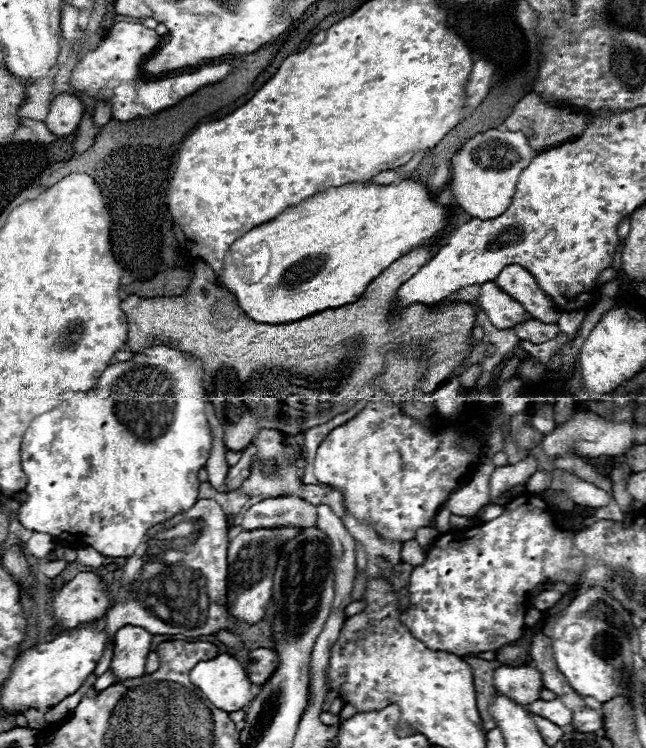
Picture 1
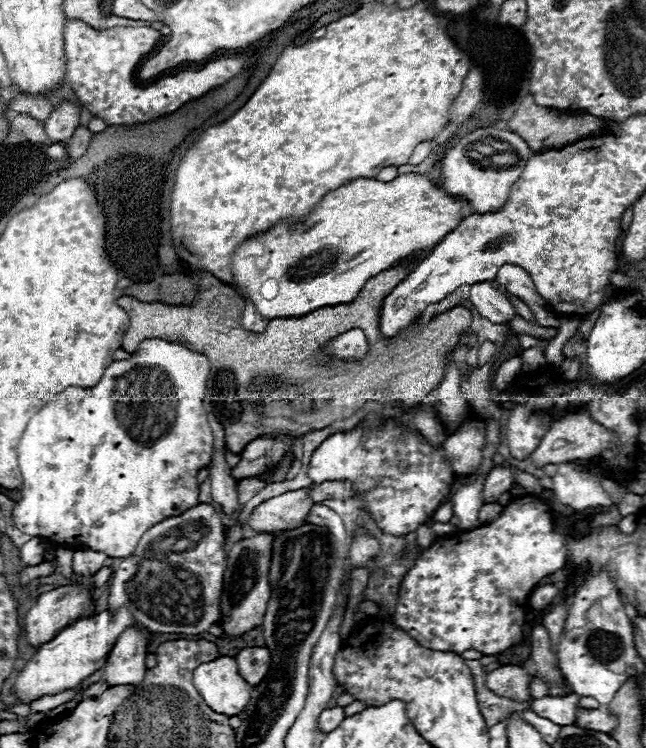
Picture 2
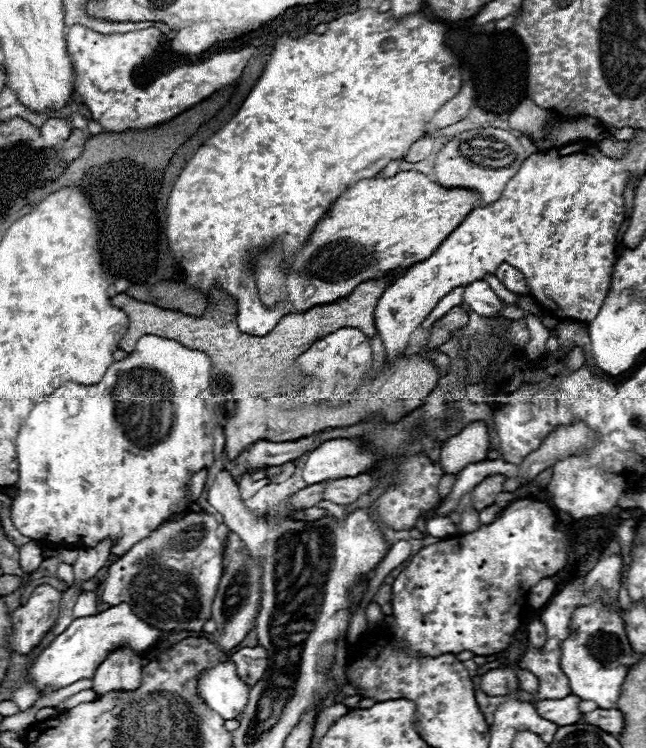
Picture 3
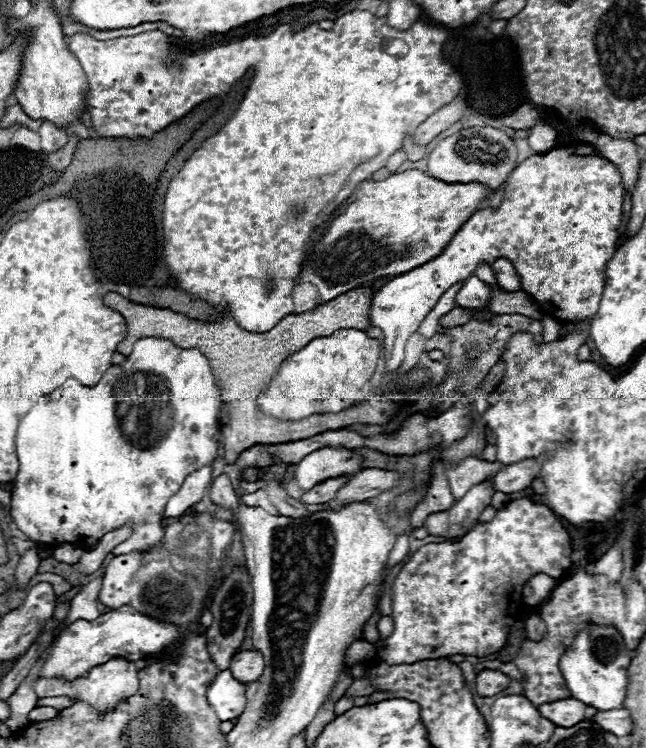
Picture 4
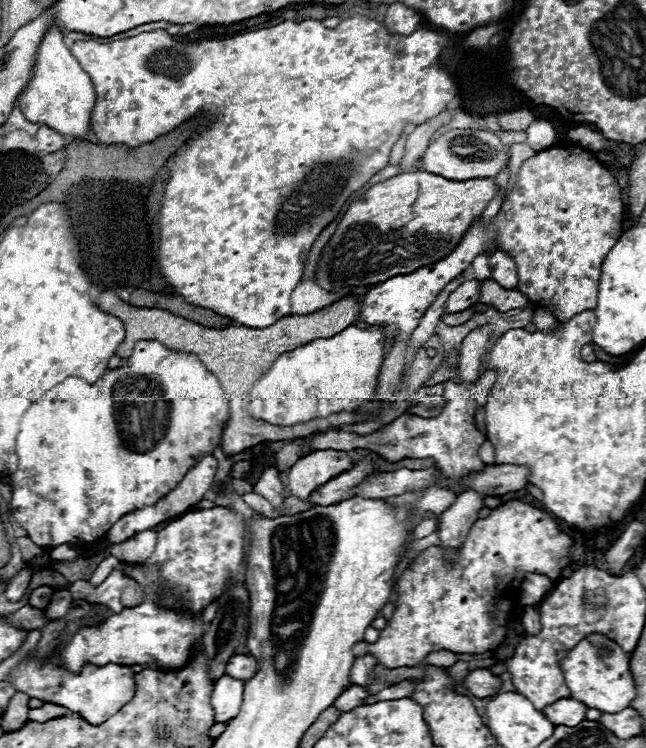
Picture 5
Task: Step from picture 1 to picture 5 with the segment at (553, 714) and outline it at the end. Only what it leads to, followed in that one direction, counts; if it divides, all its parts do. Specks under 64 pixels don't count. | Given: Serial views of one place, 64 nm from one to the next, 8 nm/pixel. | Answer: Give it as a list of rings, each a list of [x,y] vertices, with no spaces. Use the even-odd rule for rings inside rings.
[[[574,698],[556,700],[554,704],[550,704],[542,710],[542,714],[546,714],[546,718],[550,718],[550,722],[554,722],[554,726],[560,726],[560,724],[576,726],[582,720],[586,720],[586,712],[588,712],[588,706]]]

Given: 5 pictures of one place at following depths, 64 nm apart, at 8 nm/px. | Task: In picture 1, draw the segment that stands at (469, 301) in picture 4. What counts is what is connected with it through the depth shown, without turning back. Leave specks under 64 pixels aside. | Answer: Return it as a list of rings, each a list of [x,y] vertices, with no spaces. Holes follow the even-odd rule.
[[[486,282],[480,286],[480,296],[476,304],[486,312],[496,328],[514,328],[518,322],[528,320],[522,304],[504,294],[494,282]]]

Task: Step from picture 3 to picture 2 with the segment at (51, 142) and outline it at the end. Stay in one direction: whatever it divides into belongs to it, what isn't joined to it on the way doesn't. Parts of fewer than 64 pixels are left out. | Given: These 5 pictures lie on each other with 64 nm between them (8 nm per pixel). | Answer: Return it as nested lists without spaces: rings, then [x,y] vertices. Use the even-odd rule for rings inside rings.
[[[60,102],[60,106],[46,118],[44,122],[44,130],[46,130],[46,136],[50,140],[68,140],[74,130],[78,128],[78,106],[70,104],[70,102]]]

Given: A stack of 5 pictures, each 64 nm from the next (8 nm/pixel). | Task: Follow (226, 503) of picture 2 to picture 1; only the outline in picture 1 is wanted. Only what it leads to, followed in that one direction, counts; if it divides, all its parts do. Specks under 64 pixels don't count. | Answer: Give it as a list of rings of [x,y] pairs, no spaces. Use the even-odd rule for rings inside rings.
[[[216,438],[212,440],[212,450],[210,450],[210,458],[206,462],[206,470],[208,470],[208,482],[216,490],[220,490],[224,486],[224,480],[230,470],[230,466],[226,464],[226,458],[224,458],[226,450],[228,448],[224,446],[222,440],[216,440]]]

